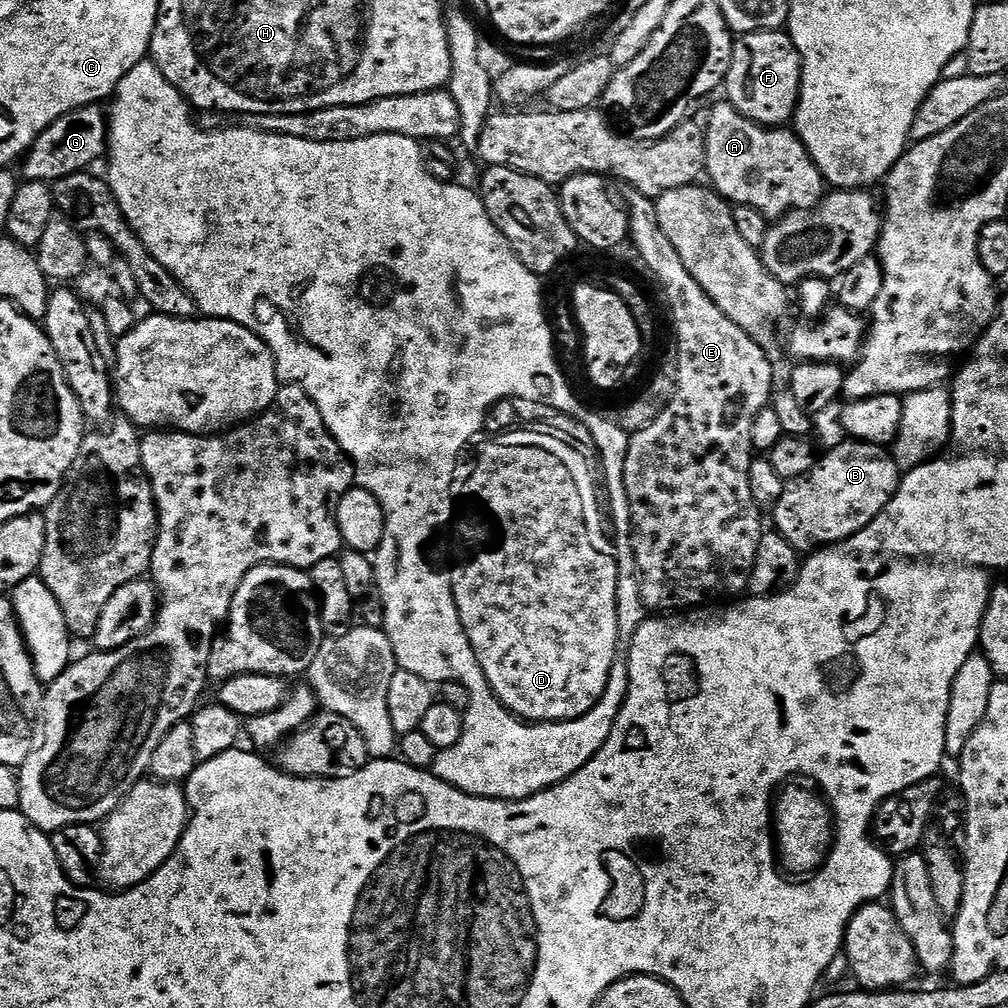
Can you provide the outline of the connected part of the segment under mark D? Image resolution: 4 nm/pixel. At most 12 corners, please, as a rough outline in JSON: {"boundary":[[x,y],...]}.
{"boundary":[[504,430],[454,522],[492,693],[577,720],[618,561],[568,441]]}

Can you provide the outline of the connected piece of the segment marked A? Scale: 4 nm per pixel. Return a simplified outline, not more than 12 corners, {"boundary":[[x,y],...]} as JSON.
{"boundary":[[727,102],[706,119],[706,176],[772,222],[825,178],[795,131]]}

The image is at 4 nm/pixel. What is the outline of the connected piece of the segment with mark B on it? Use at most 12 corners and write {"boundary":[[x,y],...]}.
{"boundary":[[847,442],[784,485],[775,531],[808,554],[900,488],[895,455]]}

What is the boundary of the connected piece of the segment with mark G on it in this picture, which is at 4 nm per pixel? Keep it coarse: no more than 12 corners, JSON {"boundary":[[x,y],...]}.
{"boundary":[[100,104],[58,118],[22,157],[49,186],[87,172],[108,147]]}

